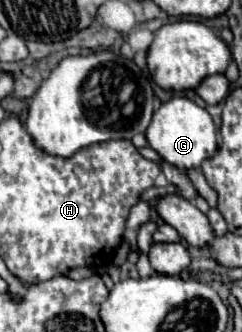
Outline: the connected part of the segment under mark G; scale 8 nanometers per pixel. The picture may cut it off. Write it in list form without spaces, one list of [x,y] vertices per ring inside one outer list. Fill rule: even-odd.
[[[173,97],[171,101],[163,103],[153,113],[151,125],[147,127],[145,135],[147,135],[149,147],[155,149],[163,161],[167,161],[169,165],[181,171],[201,167],[201,163],[213,157],[217,151],[217,129],[211,115],[203,107],[189,101],[187,97]]]

